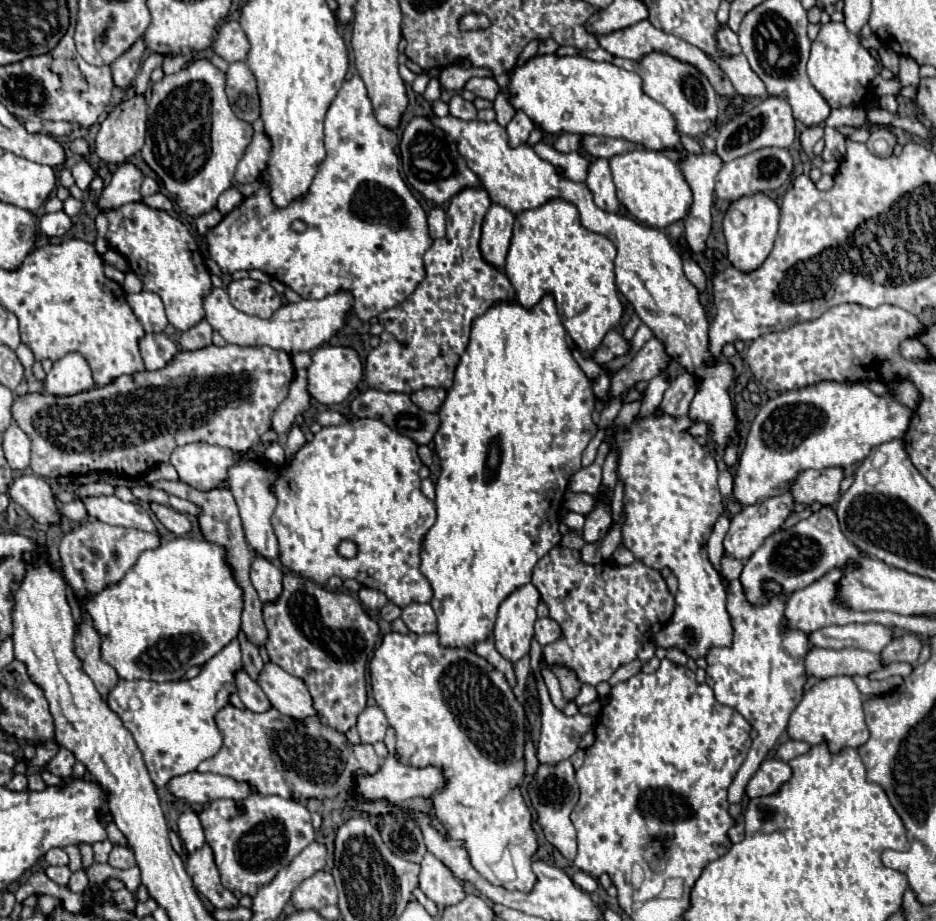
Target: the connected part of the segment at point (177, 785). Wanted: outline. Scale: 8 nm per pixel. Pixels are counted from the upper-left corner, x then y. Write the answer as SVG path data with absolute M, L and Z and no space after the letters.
M187 772L181 776L171 778L165 788L179 800L185 800L189 804L209 804L217 798L231 798L231 800L243 800L243 796L249 796L253 788L249 784L239 784L227 776L219 774L201 774L201 772Z

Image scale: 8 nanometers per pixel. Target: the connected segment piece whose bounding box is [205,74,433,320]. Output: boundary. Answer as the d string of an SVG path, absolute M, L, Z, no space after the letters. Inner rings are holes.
M355 74L349 82L343 82L337 98L331 102L329 110L327 110L327 116L325 116L325 160L317 166L317 174L307 190L307 194L295 198L287 208L277 208L271 200L271 194L269 194L269 186L267 184L261 184L259 190L247 198L243 198L243 202L239 206L235 206L229 214L223 216L223 220L211 228L205 238L207 238L207 248L209 248L209 254L211 258L219 264L221 272L223 274L233 274L237 270L261 270L265 274L269 274L271 278L283 282L285 286L293 288L301 298L325 298L329 294L335 294L339 290L349 290L353 292L353 298L355 298L355 306L353 306L353 312L361 318L361 320L371 320L373 316L379 316L381 312L385 312L387 308L393 308L395 304L401 304L419 284L419 280L423 280L423 252L427 252L427 248L431 248L433 240L431 236L427 236L427 214L425 210L421 208L421 204L413 198L411 190L407 188L407 184L403 182L401 174L399 174L399 158L395 154L395 148L399 144L397 140L397 134L395 130L391 128L385 128L381 126L377 120L375 120L375 114L373 114L373 108L371 108L371 100L367 96L367 88L361 80L359 74ZM293 220L303 220L307 224L307 230L305 232L295 232L291 230L291 224Z

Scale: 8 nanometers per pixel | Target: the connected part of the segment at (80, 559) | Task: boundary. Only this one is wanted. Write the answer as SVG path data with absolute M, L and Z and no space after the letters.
M101 522L87 524L87 526L79 526L79 528L71 530L69 534L65 534L61 540L61 546L59 546L65 580L69 582L71 590L77 596L89 596L89 594L103 590L103 586L107 586L107 584L119 582L133 568L135 560L139 558L139 554L143 550L159 546L157 534L115 528L115 526L107 526Z

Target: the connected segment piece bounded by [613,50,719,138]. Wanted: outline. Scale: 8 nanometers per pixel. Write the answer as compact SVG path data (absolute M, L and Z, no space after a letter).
M649 52L639 60L625 60L625 58L613 58L613 62L625 70L637 72L643 80L643 90L647 96L663 104L673 118L677 120L677 130L687 136L701 136L705 134L715 118L717 118L717 92L713 90L711 82L691 64L681 62L665 52Z

